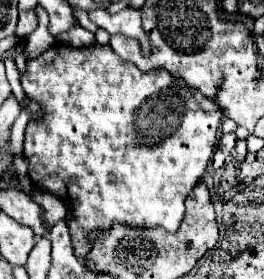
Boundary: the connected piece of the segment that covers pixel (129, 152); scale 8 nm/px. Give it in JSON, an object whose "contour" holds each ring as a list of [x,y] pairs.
{"contour":[[[53,45],[49,47],[45,53],[41,53],[39,57],[27,59],[27,69],[25,73],[21,73],[21,87],[25,91],[25,95],[39,103],[41,111],[37,119],[31,119],[27,129],[25,129],[25,161],[29,165],[29,177],[35,185],[35,189],[43,189],[53,193],[55,197],[59,197],[65,205],[67,205],[67,227],[71,233],[71,243],[75,249],[75,255],[79,259],[85,261],[85,257],[91,251],[91,233],[107,233],[113,223],[123,223],[129,227],[143,227],[143,229],[151,229],[151,227],[161,227],[167,233],[175,233],[181,225],[183,219],[183,211],[185,211],[185,197],[189,195],[189,191],[197,185],[197,181],[201,179],[201,175],[205,173],[205,167],[211,159],[213,147],[215,147],[215,139],[217,139],[217,127],[221,121],[223,111],[219,107],[213,107],[213,101],[207,97],[203,97],[197,91],[189,91],[189,87],[183,81],[175,81],[167,71],[157,71],[153,75],[141,73],[135,65],[123,61],[117,53],[113,53],[113,49],[109,45],[95,45],[95,47],[85,47],[85,49],[73,49],[67,45]]]}

